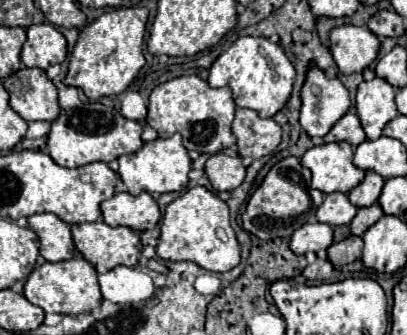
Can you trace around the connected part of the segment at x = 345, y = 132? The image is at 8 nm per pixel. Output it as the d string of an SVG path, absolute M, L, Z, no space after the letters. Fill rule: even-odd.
M348 111L342 119L338 119L336 125L324 137L326 143L330 143L330 141L348 141L350 145L360 145L364 139L366 139L366 133L364 133L364 129L360 125L360 119L354 111Z

